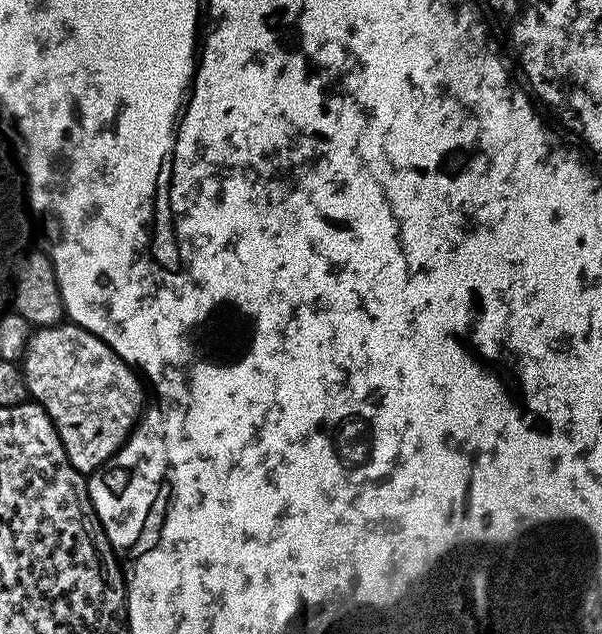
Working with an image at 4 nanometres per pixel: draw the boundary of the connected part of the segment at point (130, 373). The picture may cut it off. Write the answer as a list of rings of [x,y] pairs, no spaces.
[[[60,322],[48,328],[35,328],[27,343],[21,367],[30,399],[47,411],[65,446],[69,462],[81,473],[93,473],[111,459],[139,423],[145,404],[145,388],[140,377],[104,340],[78,324]]]

